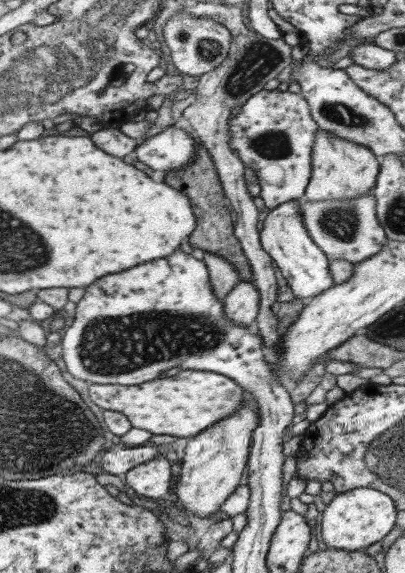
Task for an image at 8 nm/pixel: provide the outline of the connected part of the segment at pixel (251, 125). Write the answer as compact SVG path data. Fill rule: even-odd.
M278 88L260 89L243 102L240 113L234 119L229 119L227 127L229 128L228 146L242 162L244 168L247 166L254 171L260 186L259 197L263 200L264 207L270 211L289 200L302 199L310 179L312 141L317 124L312 120L307 101L301 94L282 91Z

